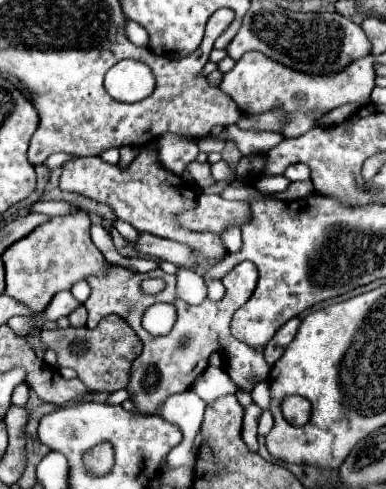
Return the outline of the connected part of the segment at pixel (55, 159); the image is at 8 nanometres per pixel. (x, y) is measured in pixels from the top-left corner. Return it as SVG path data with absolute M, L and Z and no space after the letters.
M55 153L47 158L47 160L44 162L44 166L46 166L50 170L53 170L57 167L62 166L65 162L73 158L75 158L75 156L72 154Z

